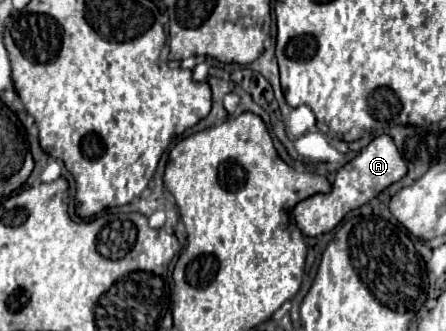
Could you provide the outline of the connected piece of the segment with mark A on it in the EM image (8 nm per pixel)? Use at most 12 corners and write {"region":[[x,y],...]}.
{"region":[[390,135],[336,175],[328,195],[294,207],[300,231],[332,231],[406,175]]}

